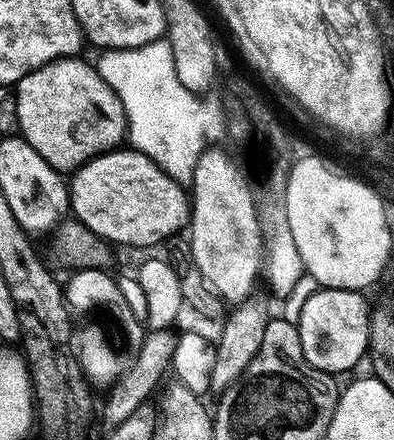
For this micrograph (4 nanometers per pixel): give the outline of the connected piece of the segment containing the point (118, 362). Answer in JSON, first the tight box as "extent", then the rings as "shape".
{"extent":[64,268,147,389],"shape":[[[102,268],[76,269],[70,276],[68,282],[64,283],[66,303],[70,309],[89,310],[91,308],[107,308],[110,314],[117,318],[127,336],[128,356],[118,354],[111,346],[104,330],[97,324],[89,324],[83,328],[76,327],[70,336],[69,347],[76,353],[77,360],[87,383],[94,389],[114,387],[125,374],[130,360],[134,360],[145,340],[147,333],[144,321],[135,314],[126,294],[110,275],[111,272]]]}

